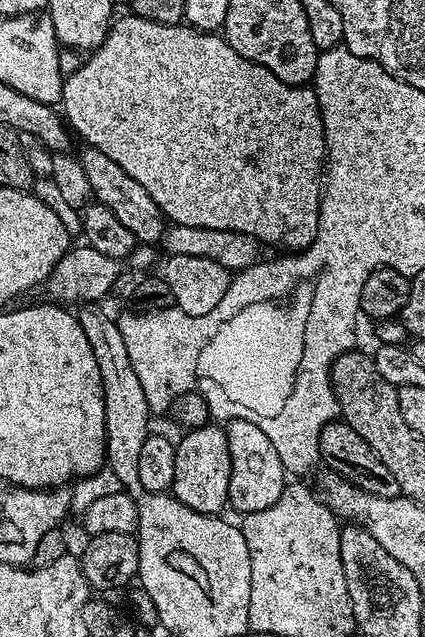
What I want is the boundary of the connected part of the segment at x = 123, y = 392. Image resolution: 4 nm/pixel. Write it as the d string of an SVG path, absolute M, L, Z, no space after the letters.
M90 318L85 319L84 325L88 344L92 344L92 352L96 356L96 364L102 377L106 429L105 465L118 477L123 491L128 492L131 498L135 498L146 490L140 484L140 476L136 476L136 467L144 440L152 433L150 426L152 415L148 408L148 399L144 396L144 388L140 388L140 380L136 380L132 360L128 360L128 348L124 348L124 336L120 336L117 321L105 322L102 318Z

